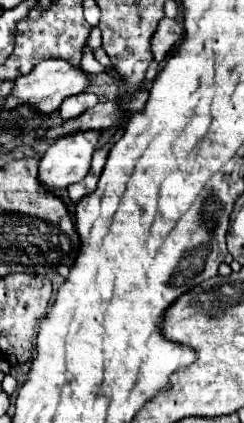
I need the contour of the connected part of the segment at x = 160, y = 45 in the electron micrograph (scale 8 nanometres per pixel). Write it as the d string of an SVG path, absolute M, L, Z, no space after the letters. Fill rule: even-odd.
M165 17L157 25L157 33L153 35L153 59L155 61L163 61L169 55L169 51L177 45L181 35L183 35L181 23L175 21L175 19L167 19Z

